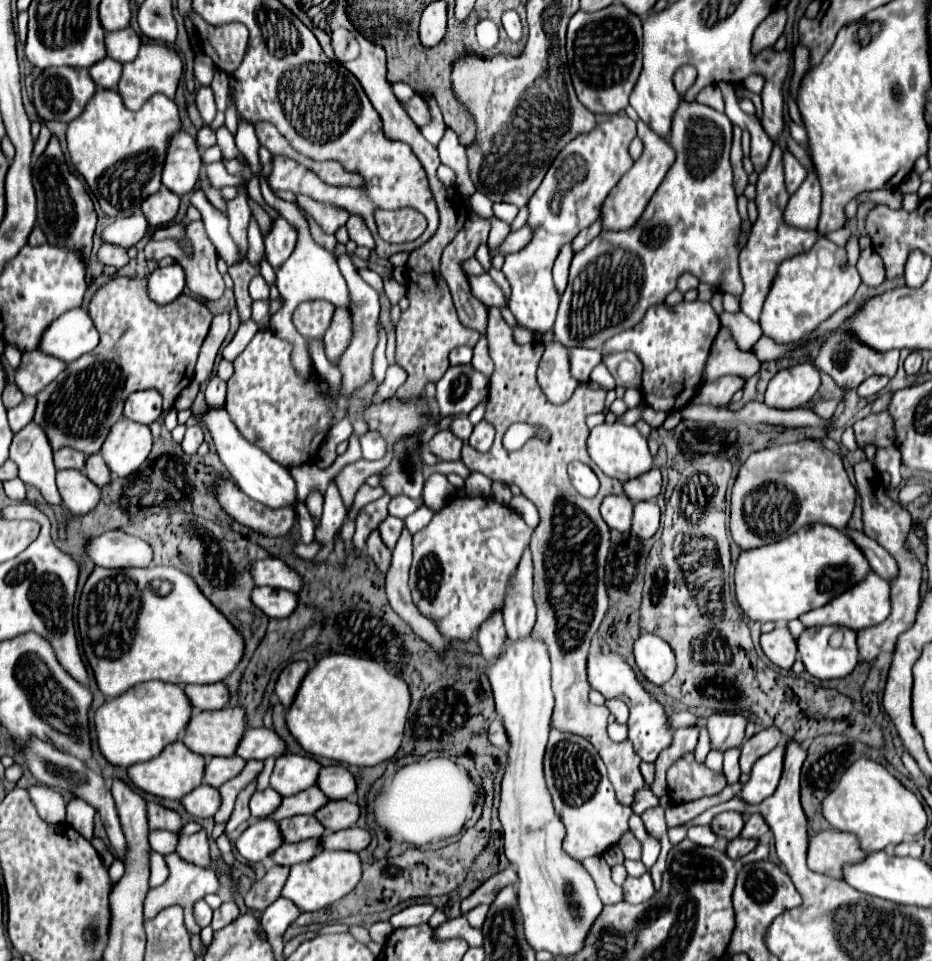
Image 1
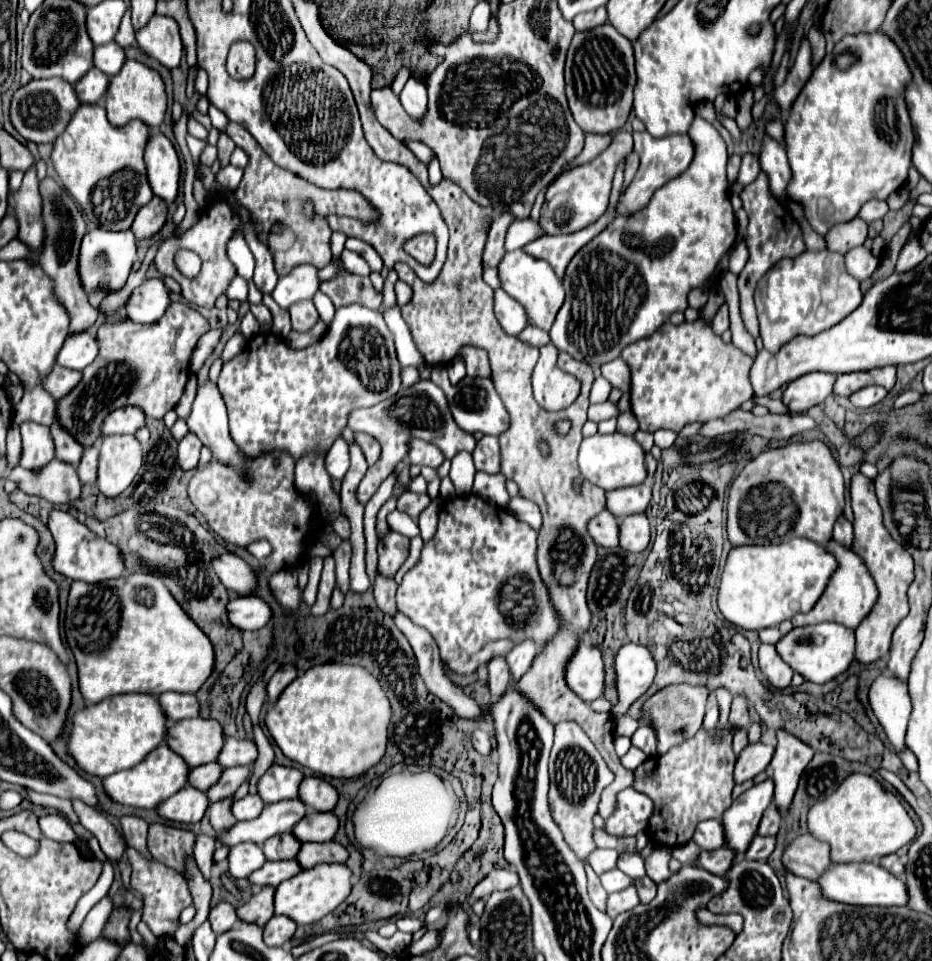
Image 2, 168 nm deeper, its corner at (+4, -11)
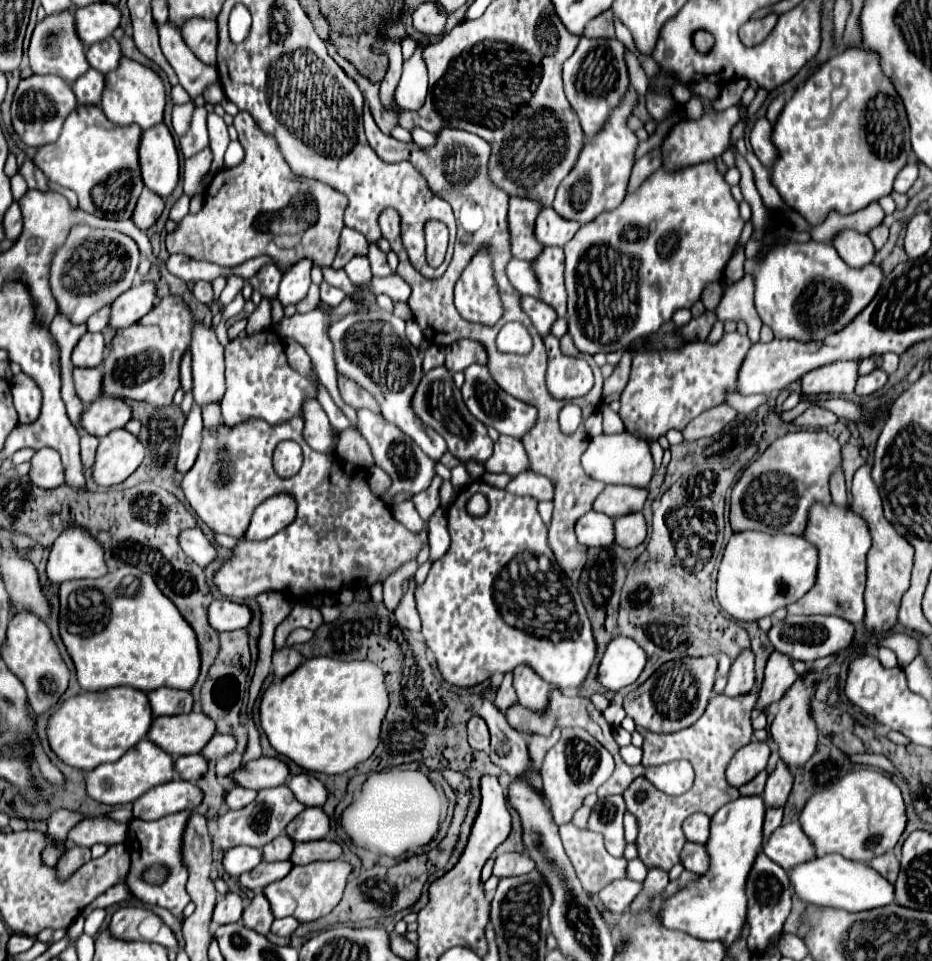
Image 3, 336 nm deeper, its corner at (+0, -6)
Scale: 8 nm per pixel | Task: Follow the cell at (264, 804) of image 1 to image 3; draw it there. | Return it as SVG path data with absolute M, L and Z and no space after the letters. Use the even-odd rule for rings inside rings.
M230 787L228 793L226 793L228 809L242 809L248 803L252 803L254 799L256 799L256 791L244 789L244 787Z

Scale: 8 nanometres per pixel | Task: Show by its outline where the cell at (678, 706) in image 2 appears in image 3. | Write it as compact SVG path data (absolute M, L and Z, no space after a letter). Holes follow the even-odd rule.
M714 655L700 659L672 659L660 665L638 689L636 695L624 697L626 713L648 731L654 733L674 733L690 727L706 711L706 705L712 697L712 685L716 679L718 661Z

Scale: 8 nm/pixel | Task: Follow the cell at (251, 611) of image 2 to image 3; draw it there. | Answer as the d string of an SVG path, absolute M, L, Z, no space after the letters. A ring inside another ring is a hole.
M216 599L208 607L208 623L216 631L234 631L244 629L252 619L252 613L246 605L228 601L228 599Z

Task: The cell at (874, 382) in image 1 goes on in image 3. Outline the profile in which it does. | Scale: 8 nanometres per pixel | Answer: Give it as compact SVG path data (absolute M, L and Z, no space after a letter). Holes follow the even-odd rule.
M878 367L868 373L868 375L860 375L858 377L858 383L856 383L856 395L872 395L874 391L882 389L888 381L888 375L886 371L880 371Z

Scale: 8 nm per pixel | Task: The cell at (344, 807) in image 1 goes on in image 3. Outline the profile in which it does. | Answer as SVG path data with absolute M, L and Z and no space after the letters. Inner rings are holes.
M320 807L304 809L304 811L302 811L300 815L296 815L296 819L292 819L292 823L288 823L288 827L286 827L286 833L292 837L294 843L324 839L328 831L330 831L330 821L328 821L326 813L324 813Z

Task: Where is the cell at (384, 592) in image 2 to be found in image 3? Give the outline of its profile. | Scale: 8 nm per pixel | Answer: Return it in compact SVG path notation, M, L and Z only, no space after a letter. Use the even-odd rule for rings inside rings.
M406 593L402 603L398 605L396 613L394 613L396 621L400 627L406 627L408 631L412 633L420 633L420 617L418 617L418 611L416 611L416 603L414 603L414 595L412 593Z

